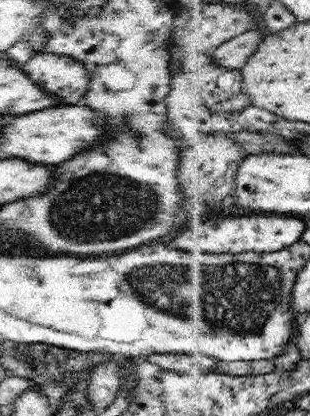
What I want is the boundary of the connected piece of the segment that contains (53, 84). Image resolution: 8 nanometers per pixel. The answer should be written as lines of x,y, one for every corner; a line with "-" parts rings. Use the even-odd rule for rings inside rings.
35,52
33,58
25,62
21,69
35,84
39,82
37,86
43,92
49,92
63,105
80,104
91,78
83,64
75,58
51,52

